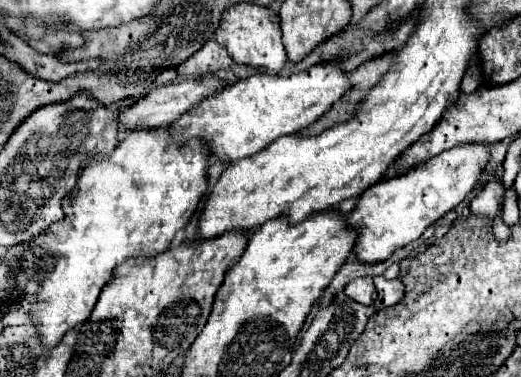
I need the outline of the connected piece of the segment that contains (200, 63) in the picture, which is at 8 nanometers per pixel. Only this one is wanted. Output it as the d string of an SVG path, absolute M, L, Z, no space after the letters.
M207 42L187 62L183 62L183 64L177 66L179 74L187 74L187 76L193 76L193 74L199 74L201 76L205 72L221 70L221 68L233 70L239 78L245 78L245 76L253 76L257 72L263 72L259 68L249 68L245 64L237 64L235 60L231 60L231 56L225 52L225 48L221 48L217 42Z

